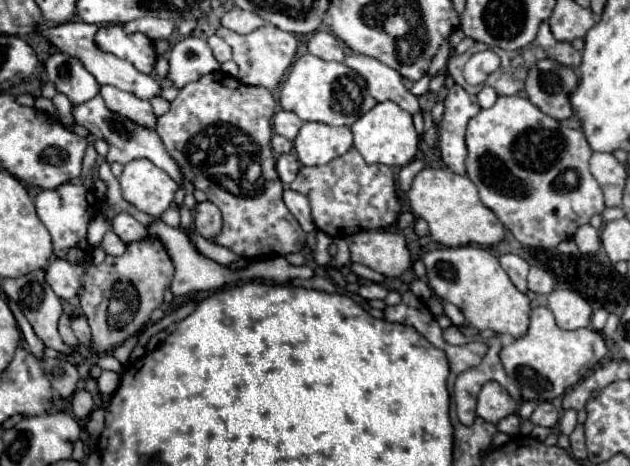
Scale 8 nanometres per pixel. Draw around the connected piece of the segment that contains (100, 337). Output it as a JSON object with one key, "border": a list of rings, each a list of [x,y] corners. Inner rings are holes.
{"border":[[[146,236],[144,240],[138,242],[130,242],[126,244],[126,252],[122,256],[106,256],[106,260],[96,266],[96,268],[88,268],[86,276],[84,276],[84,294],[80,296],[80,304],[82,304],[82,312],[88,318],[88,324],[92,328],[92,352],[108,352],[112,350],[116,344],[124,342],[130,334],[138,332],[140,328],[144,328],[144,324],[150,320],[152,310],[160,308],[162,304],[162,296],[164,290],[170,286],[174,278],[174,264],[166,252],[166,248],[162,246],[162,242],[156,236]],[[116,280],[122,282],[130,282],[134,284],[134,288],[138,290],[138,312],[134,316],[134,320],[130,324],[126,324],[124,328],[110,328],[108,326],[108,300],[112,294],[112,284]]]}

